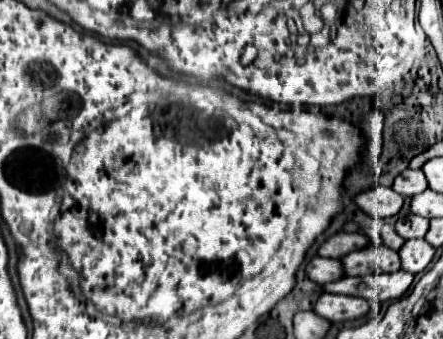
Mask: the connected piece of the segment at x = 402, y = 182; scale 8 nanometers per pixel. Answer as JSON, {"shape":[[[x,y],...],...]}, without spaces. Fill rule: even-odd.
{"shape":[[[407,169],[403,171],[397,179],[395,179],[395,185],[393,189],[397,193],[401,193],[403,197],[415,197],[417,193],[423,193],[427,189],[427,179],[425,179],[425,173],[423,171],[413,171],[413,169]]]}

